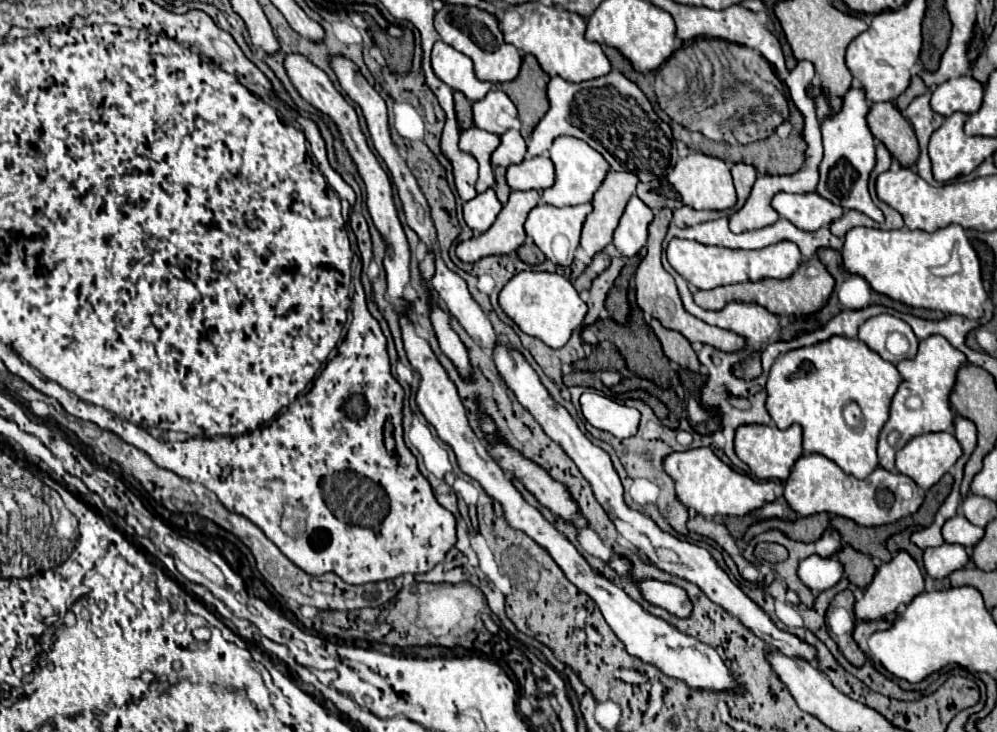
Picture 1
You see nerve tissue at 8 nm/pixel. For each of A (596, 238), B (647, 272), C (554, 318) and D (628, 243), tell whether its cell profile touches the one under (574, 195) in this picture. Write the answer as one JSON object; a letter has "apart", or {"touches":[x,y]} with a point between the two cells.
{"A":{"touches":[599,185]},"B":"apart","C":"apart","D":"apart"}

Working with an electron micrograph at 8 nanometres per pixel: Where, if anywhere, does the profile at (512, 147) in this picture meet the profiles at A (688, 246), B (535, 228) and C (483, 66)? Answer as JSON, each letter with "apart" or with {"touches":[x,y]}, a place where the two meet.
{"A":"apart","B":"apart","C":"apart"}

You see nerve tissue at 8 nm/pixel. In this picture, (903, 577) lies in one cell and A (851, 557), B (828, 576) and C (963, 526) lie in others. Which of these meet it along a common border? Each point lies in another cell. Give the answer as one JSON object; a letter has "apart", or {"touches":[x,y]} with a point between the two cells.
{"A":{"touches":[873,576]},"B":"apart","C":"apart"}

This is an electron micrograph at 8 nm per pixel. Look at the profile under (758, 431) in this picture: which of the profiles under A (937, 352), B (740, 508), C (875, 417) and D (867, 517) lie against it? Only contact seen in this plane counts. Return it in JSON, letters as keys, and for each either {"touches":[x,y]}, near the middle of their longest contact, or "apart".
{"A":"apart","B":{"touches":[763,479]},"C":{"touches":[787,427]},"D":{"touches":[791,467]}}

